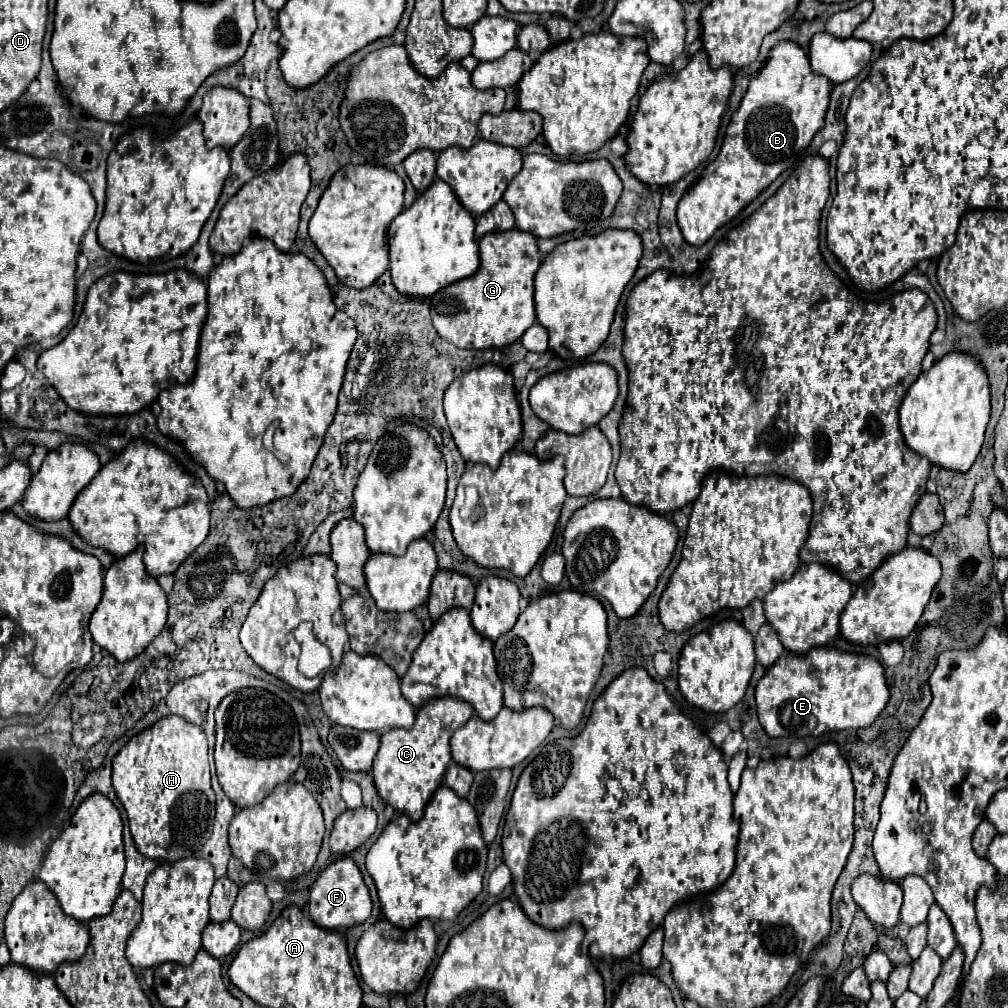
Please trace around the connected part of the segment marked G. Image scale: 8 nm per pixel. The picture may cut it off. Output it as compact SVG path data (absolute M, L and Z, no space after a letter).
M518 228L486 234L478 240L480 268L470 278L440 290L430 304L438 334L458 348L504 348L516 342L534 322L534 274L540 266L536 238Z

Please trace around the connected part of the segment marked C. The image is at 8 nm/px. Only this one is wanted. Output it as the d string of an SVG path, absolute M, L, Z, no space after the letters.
M436 698L428 704L424 704L418 714L416 722L410 730L388 730L380 738L380 750L376 754L374 766L372 766L372 776L374 776L374 786L380 794L380 798L390 804L396 812L406 814L410 820L420 820L424 814L424 808L436 788L442 784L442 776L452 760L450 756L450 738L456 728L464 726L466 720L474 710L470 708L468 702L456 700L456 698Z

